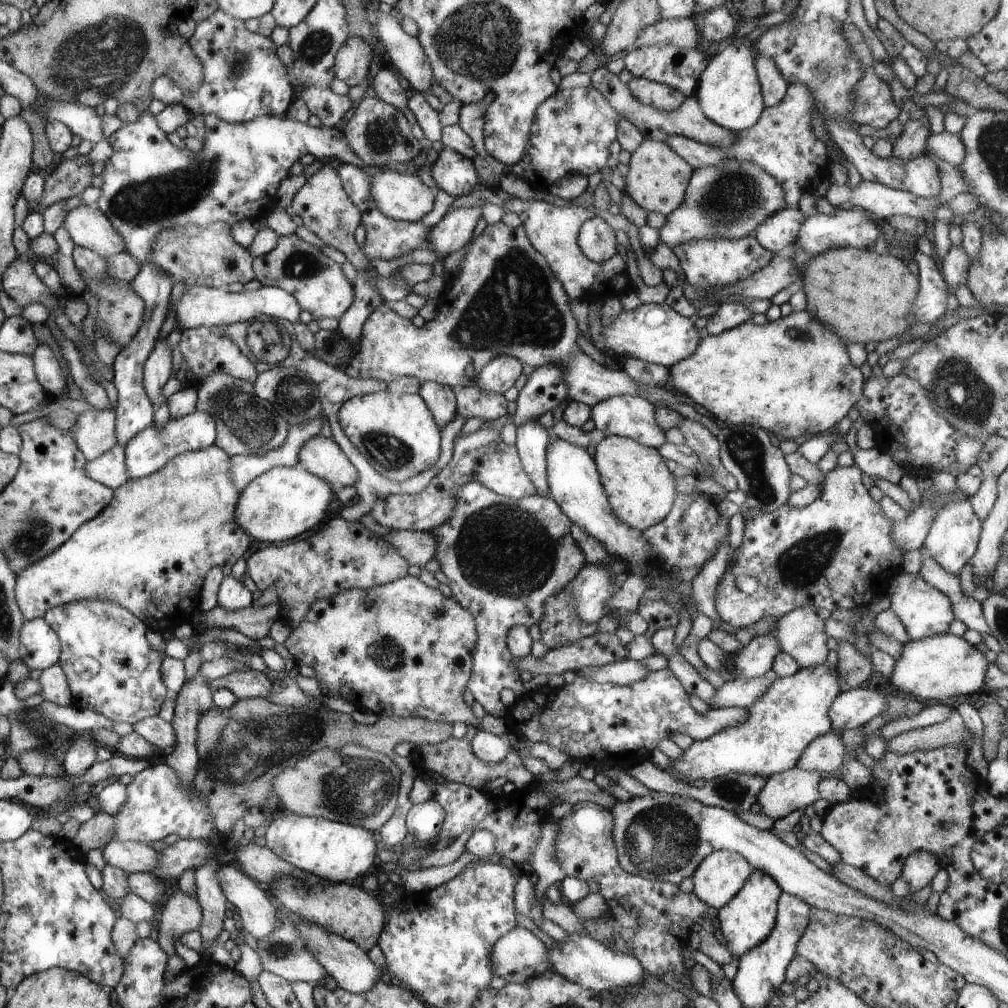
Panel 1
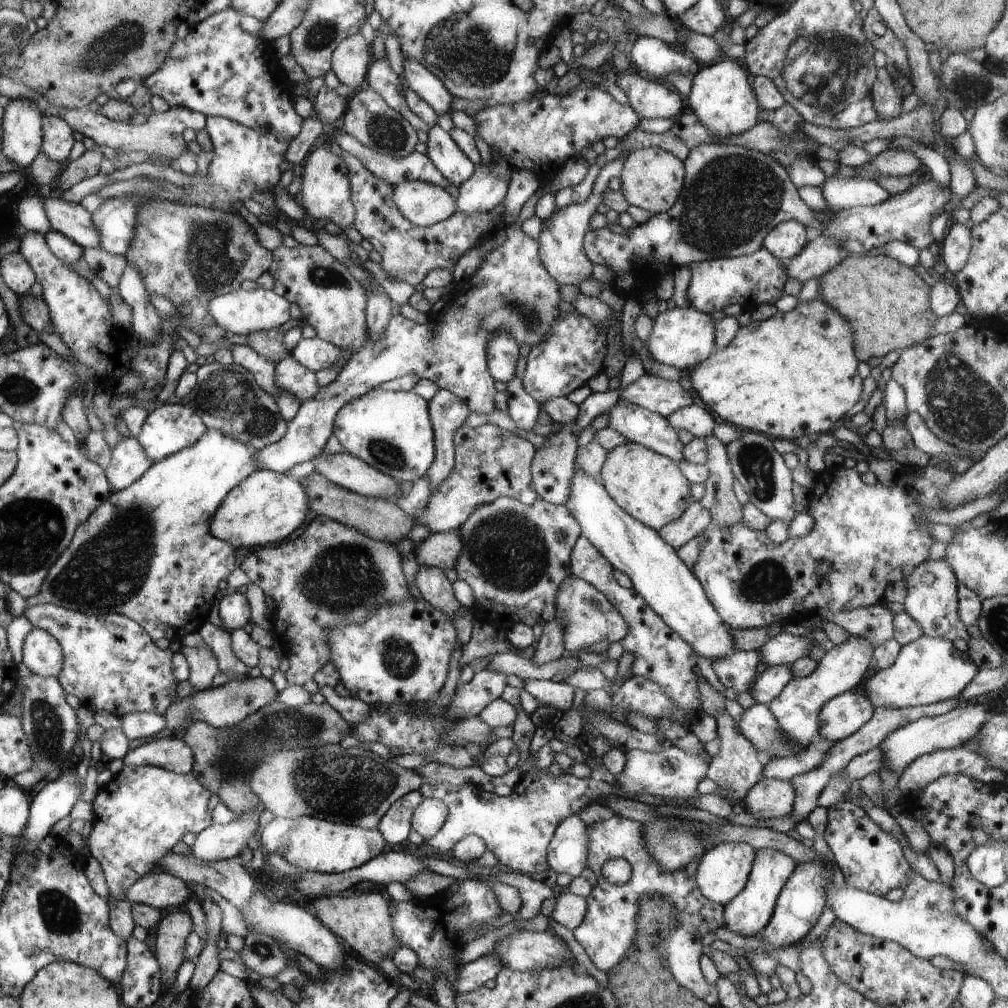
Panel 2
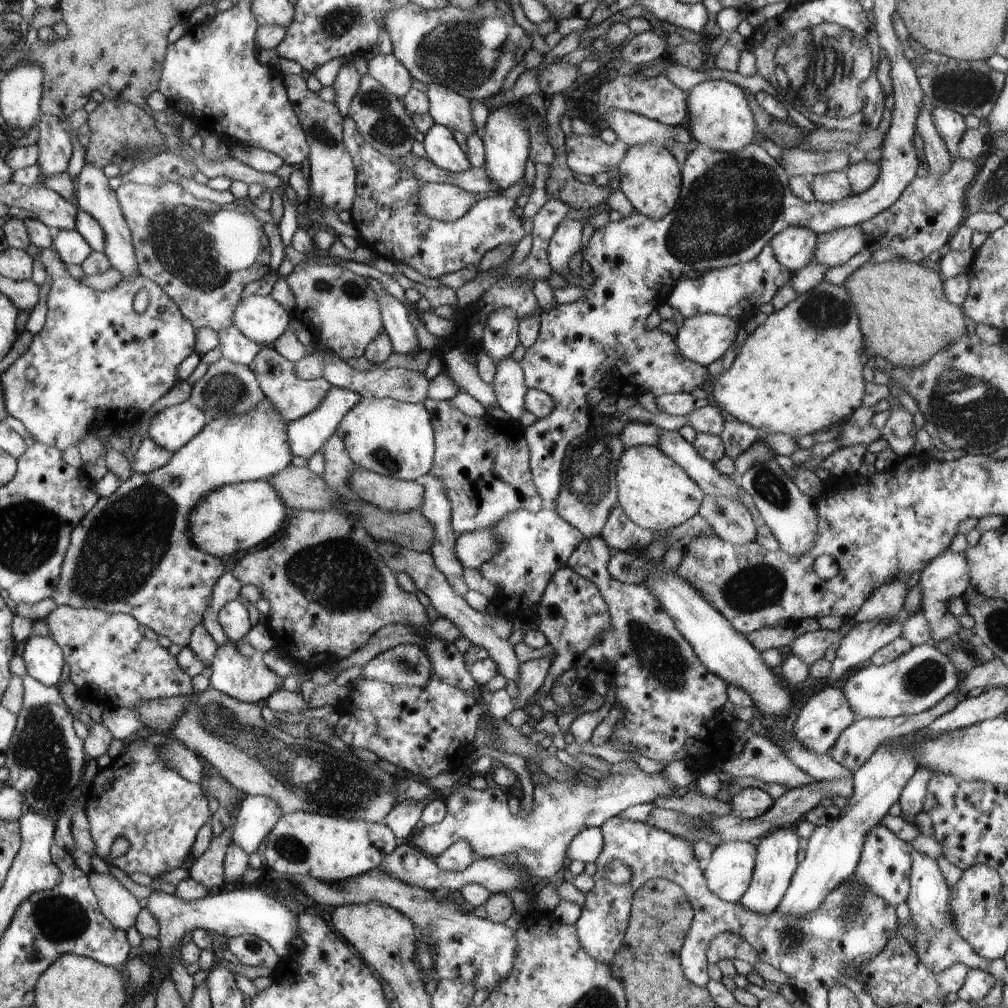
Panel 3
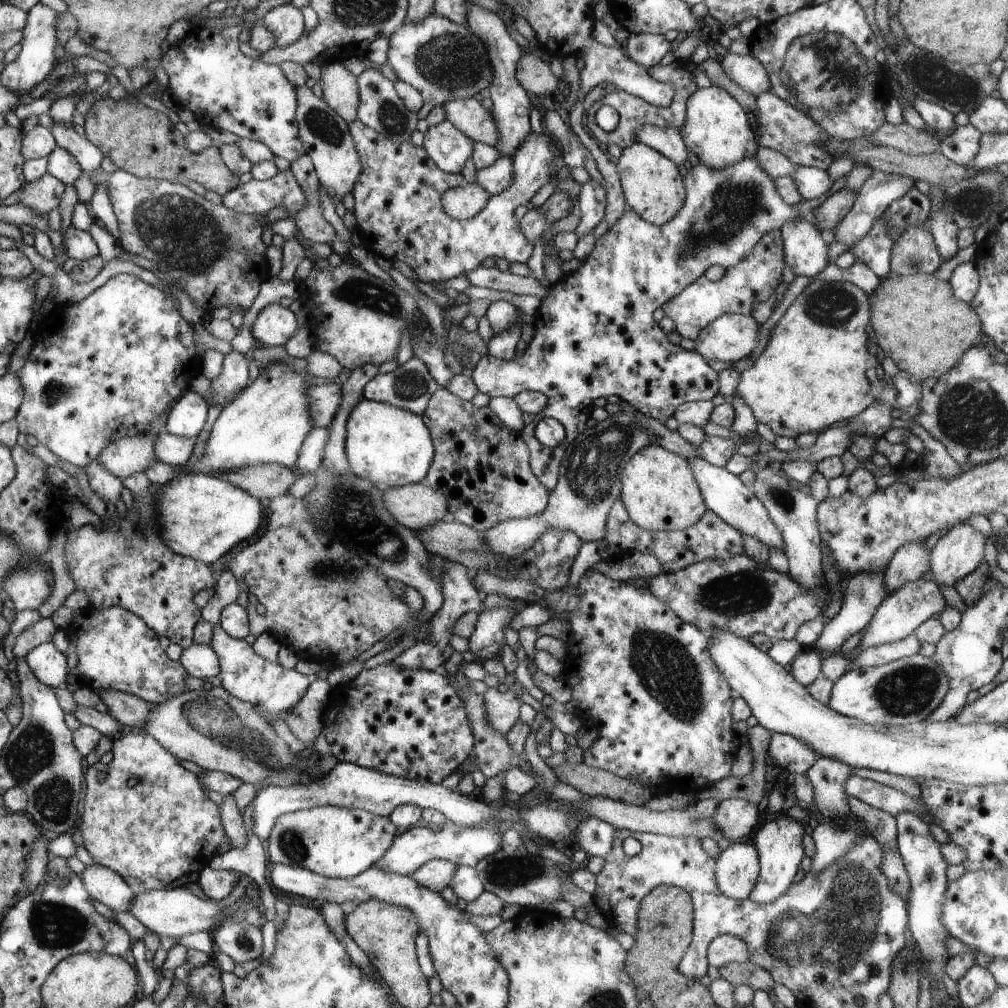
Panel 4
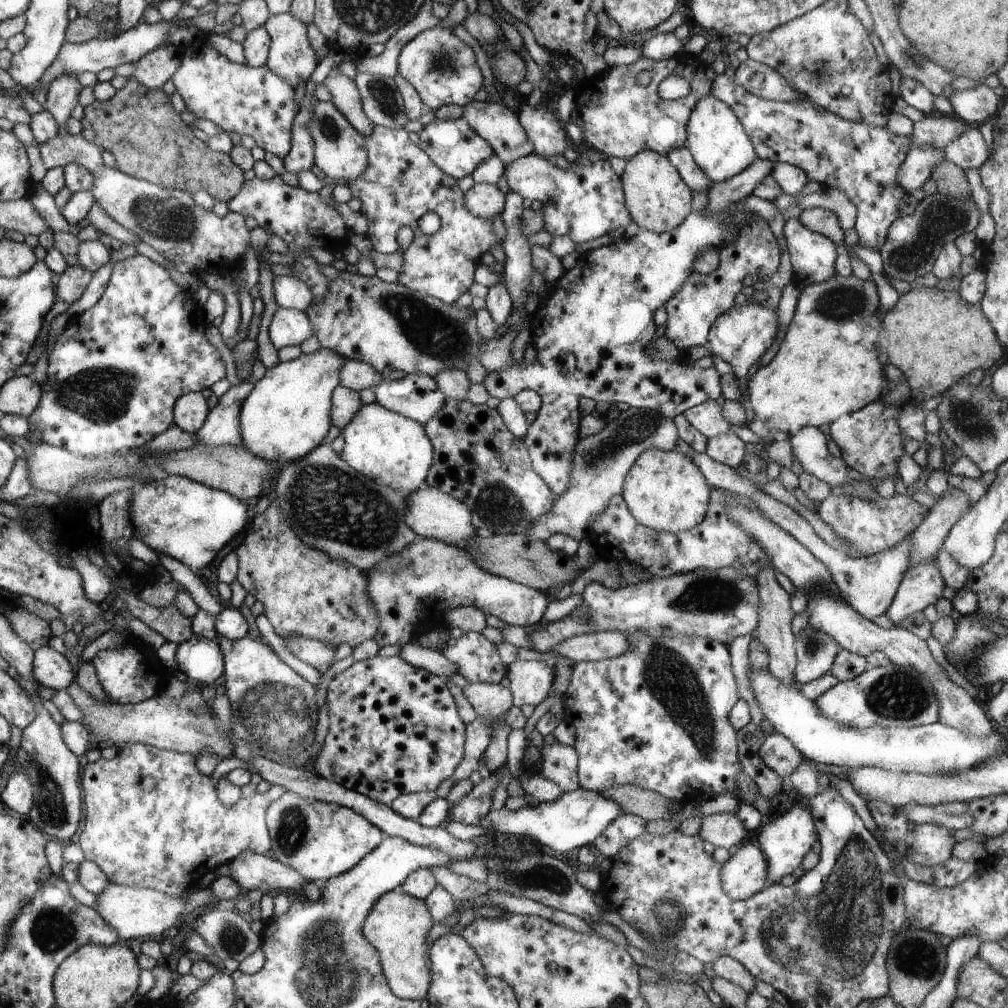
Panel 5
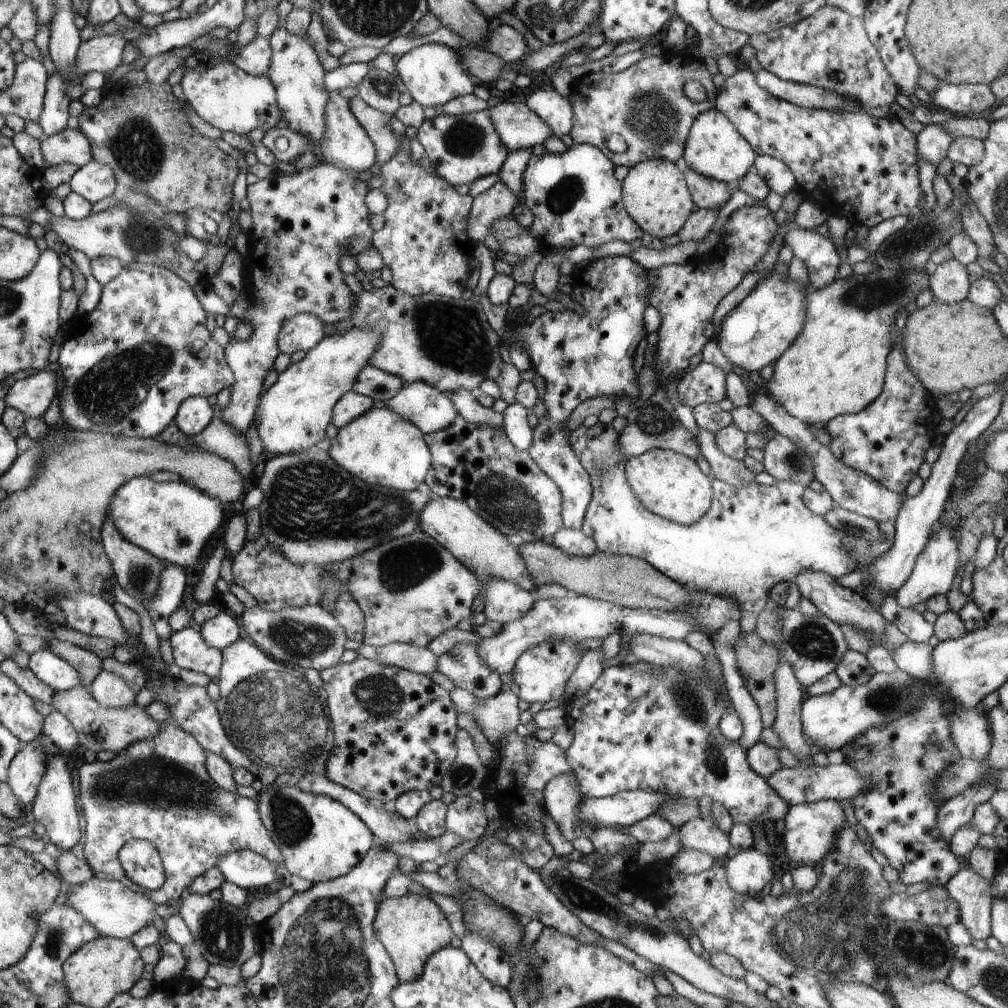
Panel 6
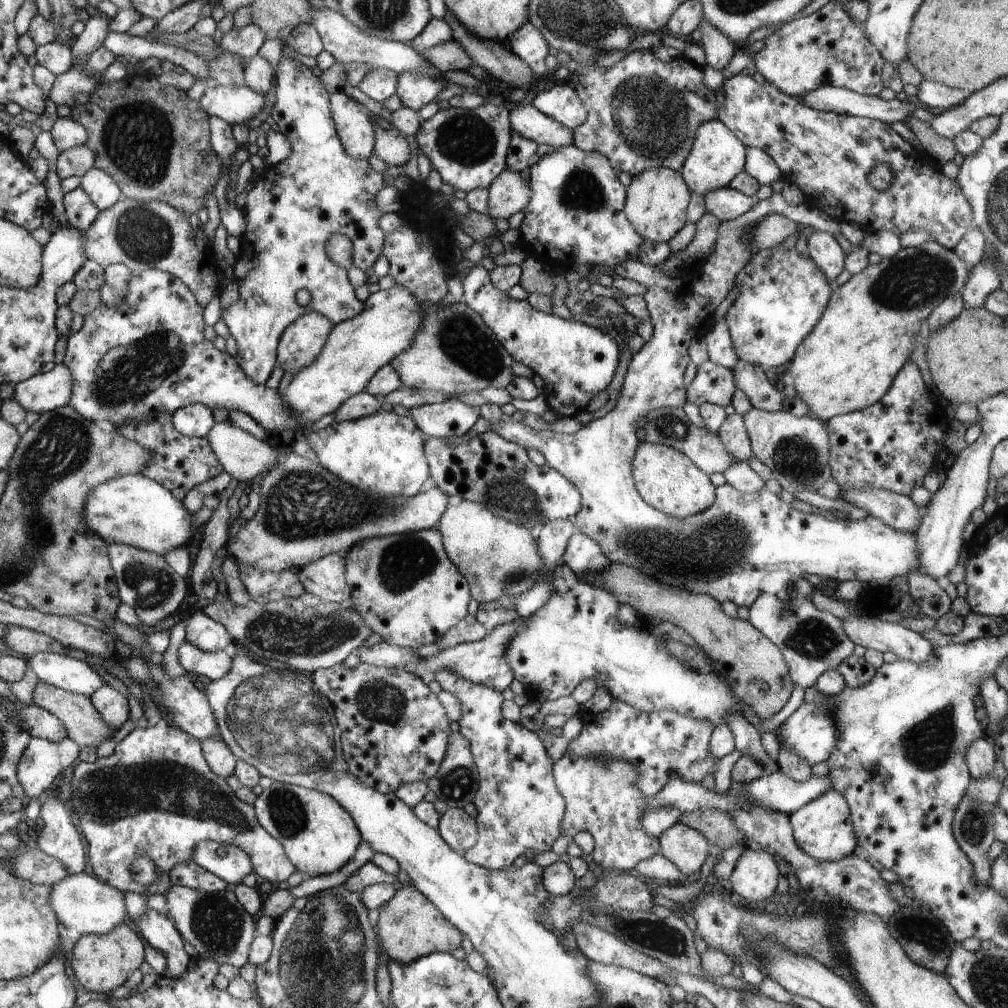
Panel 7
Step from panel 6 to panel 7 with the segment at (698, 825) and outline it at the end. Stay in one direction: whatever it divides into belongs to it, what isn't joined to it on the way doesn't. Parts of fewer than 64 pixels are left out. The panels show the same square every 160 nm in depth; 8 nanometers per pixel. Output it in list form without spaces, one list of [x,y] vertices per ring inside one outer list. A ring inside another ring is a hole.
[[[676,823],[658,838],[660,854],[667,858],[686,877],[699,874],[710,854],[710,844],[697,830]]]

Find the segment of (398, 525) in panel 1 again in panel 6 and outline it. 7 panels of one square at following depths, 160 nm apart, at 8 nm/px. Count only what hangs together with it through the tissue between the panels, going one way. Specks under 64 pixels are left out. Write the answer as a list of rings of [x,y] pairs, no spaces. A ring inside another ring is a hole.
[[[462,416],[448,428],[424,435],[432,455],[426,484],[432,495],[467,501],[481,517],[500,529],[516,547],[536,541],[552,543],[552,536],[563,526],[562,493],[560,487],[532,460],[528,451],[517,449],[502,429],[470,424]]]

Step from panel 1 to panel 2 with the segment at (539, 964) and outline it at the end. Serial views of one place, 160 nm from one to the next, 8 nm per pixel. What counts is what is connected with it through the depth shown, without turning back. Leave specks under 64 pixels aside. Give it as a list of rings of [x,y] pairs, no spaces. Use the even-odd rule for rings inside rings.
[[[493,952],[492,954],[488,953],[483,957],[479,957],[477,960],[465,964],[458,972],[457,979],[453,984],[453,990],[456,993],[469,993],[477,988],[480,988],[484,982],[490,978],[496,978],[498,973],[503,969],[501,962],[499,961],[499,956],[496,957]]]

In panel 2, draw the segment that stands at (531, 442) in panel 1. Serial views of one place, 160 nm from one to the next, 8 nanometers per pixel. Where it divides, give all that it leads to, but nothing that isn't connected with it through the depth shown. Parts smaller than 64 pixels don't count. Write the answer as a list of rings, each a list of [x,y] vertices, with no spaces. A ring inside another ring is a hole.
[[[515,377],[506,383],[507,390],[507,411],[508,414],[517,423],[518,427],[528,430],[531,429],[538,420],[541,406],[537,400],[534,400],[526,389],[523,382]]]

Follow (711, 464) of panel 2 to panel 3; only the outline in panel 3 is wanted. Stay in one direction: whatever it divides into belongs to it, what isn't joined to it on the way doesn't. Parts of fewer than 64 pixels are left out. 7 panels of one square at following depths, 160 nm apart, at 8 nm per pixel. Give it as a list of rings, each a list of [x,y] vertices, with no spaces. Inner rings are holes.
[[[705,495],[697,513],[713,526],[715,534],[723,541],[735,545],[756,541],[759,523],[752,519],[750,510],[742,502]]]

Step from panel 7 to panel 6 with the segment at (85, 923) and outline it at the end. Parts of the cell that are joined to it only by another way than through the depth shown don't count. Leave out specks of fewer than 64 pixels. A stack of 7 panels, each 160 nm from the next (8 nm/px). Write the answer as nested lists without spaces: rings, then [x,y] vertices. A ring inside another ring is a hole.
[[[92,877],[88,882],[79,885],[71,885],[71,891],[63,896],[64,904],[73,907],[83,914],[83,917],[91,924],[101,936],[130,939],[141,928],[150,924],[160,911],[156,910],[156,904],[148,897],[128,889],[127,885],[120,881],[102,880]]]

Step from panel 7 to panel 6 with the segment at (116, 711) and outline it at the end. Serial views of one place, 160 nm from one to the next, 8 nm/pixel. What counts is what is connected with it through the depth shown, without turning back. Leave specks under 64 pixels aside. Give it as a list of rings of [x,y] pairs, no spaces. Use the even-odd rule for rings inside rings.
[[[102,670],[101,673],[87,686],[101,705],[106,708],[126,708],[134,705],[134,692],[120,676]]]

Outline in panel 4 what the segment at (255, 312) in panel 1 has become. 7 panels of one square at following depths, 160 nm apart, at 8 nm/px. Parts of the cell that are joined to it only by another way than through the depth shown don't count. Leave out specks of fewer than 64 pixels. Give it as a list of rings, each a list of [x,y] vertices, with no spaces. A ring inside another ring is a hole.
[[[270,303],[260,311],[252,325],[251,334],[266,347],[285,346],[298,328],[292,310],[282,307],[280,303]]]

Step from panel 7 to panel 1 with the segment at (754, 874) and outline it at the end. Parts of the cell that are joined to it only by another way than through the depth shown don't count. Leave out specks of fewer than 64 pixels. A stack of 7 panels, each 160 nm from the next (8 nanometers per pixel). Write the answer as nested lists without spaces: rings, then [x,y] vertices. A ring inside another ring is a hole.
[[[715,850],[696,867],[693,893],[709,907],[719,910],[736,896],[752,871],[752,865],[740,854]]]

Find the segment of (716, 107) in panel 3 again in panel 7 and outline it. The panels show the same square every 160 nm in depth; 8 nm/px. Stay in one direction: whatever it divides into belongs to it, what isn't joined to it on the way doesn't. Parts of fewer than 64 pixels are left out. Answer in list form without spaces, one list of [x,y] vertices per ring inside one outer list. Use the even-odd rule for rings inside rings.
[[[718,118],[706,121],[697,128],[697,135],[684,164],[678,172],[691,192],[704,197],[713,190],[725,187],[745,165],[745,144],[722,124]]]

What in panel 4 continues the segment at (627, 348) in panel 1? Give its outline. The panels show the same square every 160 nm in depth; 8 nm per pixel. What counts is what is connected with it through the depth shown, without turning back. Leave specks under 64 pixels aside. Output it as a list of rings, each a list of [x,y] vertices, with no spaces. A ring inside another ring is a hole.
[[[723,314],[701,330],[695,352],[706,360],[736,363],[756,348],[759,330],[760,324],[751,314]]]

